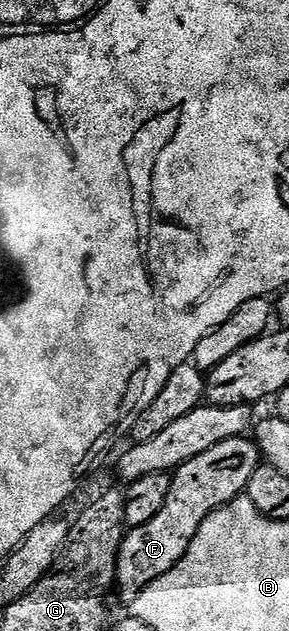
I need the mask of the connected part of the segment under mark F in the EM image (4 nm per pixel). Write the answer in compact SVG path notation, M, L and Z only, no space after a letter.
M237 436L228 438L224 442L216 442L216 446L212 446L210 450L204 450L204 454L196 454L196 458L188 458L188 462L175 468L170 478L168 500L164 508L156 514L156 518L144 522L144 526L129 529L122 537L122 545L118 550L117 591L122 591L127 598L139 596L149 584L171 572L184 558L184 554L188 554L206 518L217 508L223 508L225 504L230 504L235 498L245 493L248 478L252 478L259 463L260 453L257 443L246 436Z

